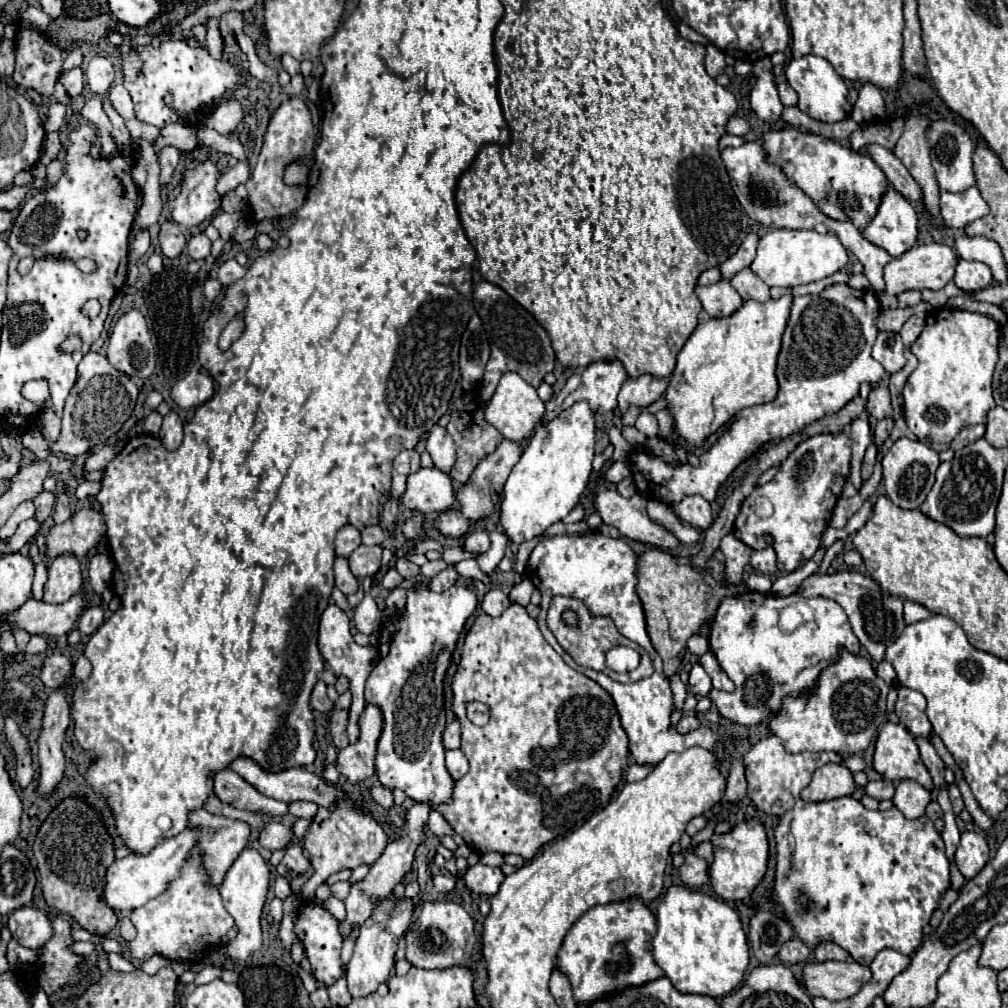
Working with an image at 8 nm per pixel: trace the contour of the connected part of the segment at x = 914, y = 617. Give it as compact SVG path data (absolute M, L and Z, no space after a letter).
M905 601L905 621L907 623L915 623L921 619L927 619L931 615L929 609L925 609L923 605L915 603L915 601Z

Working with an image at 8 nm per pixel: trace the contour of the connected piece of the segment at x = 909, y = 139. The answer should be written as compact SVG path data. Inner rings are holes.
M909 117L905 123L905 131L901 139L897 141L893 153L901 159L901 163L907 167L911 177L921 187L923 191L921 203L925 207L925 213L929 213L931 217L937 217L939 187L937 187L937 177L929 159L929 145L925 139L927 125L929 125L927 117Z

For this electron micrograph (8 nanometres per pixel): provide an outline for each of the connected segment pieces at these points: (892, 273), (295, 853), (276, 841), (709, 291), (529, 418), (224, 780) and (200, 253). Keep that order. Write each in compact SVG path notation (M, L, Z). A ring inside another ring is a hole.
M931 243L931 245L915 245L909 251L905 251L901 257L895 257L891 263L883 269L883 281L885 281L885 293L887 295L899 295L909 289L941 289L949 279L953 279L957 263L957 253L947 247L945 243Z
M289 847L289 849L285 851L285 857L283 857L281 863L283 863L285 867L289 867L289 873L291 873L289 877L291 877L291 879L307 873L309 867L311 867L311 863L309 863L309 859L303 855L303 849L301 849L301 847Z
M269 823L259 831L259 843L261 847L275 851L275 849L283 849L285 843L291 839L291 827L281 825L281 823Z
M729 281L697 287L695 295L709 317L729 317L743 305L743 299L737 295L737 291L731 287Z
M505 371L499 379L499 385L491 397L491 401L485 407L485 419L505 437L511 441L521 441L531 433L537 421L541 421L541 415L545 413L545 403L539 399L533 385L529 385L519 373Z
M221 769L213 775L213 791L223 801L237 809L249 811L263 811L269 815L285 815L287 805L277 799L269 799L261 795L253 785L245 783L237 773L229 769Z
M195 233L187 245L187 253L193 259L205 259L211 253L211 241L205 233Z

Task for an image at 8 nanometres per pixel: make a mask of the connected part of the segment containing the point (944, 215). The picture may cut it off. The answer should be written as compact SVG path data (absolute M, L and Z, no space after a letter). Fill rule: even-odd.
M977 187L963 193L941 193L941 219L945 227L963 229L967 223L977 221L987 213L989 207Z

